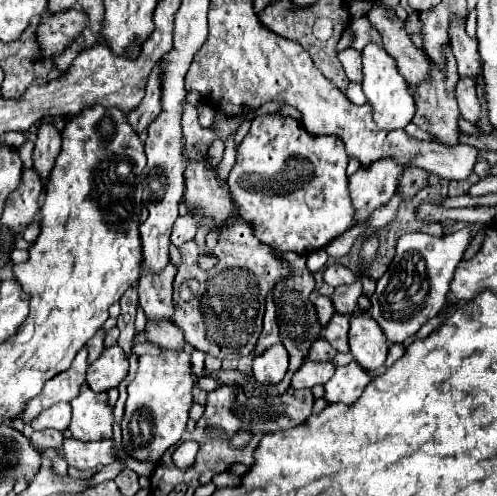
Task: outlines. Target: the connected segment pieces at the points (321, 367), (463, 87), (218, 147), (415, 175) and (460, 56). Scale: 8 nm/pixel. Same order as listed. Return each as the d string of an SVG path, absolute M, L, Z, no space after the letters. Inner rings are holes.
M307 360L293 376L293 388L313 388L317 384L325 384L335 374L333 362L313 362Z
M459 78L455 94L457 94L457 104L459 104L463 118L475 124L479 120L479 100L475 94L475 80Z
M220 139L215 140L209 148L207 157L211 167L216 167L222 160L224 154L224 143Z
M409 166L407 170L403 170L401 174L401 182L399 182L399 188L397 188L397 194L403 198L403 200L409 200L413 198L423 186L427 186L427 172L425 170L419 170L415 166Z
M451 16L449 40L451 40L453 56L457 58L457 64L459 64L459 74L477 78L479 72L481 72L477 42L465 34L465 20L463 18Z

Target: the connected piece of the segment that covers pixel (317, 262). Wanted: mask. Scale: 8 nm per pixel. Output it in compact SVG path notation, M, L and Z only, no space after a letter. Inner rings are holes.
M321 248L321 250L315 250L315 252L311 252L311 254L307 254L307 268L309 268L311 272L323 270L325 262L327 262L327 252L325 252L323 248Z

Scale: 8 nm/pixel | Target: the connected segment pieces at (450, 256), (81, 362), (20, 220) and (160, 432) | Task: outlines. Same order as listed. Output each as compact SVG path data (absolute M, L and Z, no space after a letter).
M469 228L443 238L433 238L429 234L403 234L399 238L397 254L389 270L379 278L369 310L391 344L403 344L407 338L415 336L427 320L435 318L443 310L455 266L461 262L469 246L469 238Z
M83 348L75 356L73 364L65 372L51 378L45 384L43 392L29 402L27 410L21 416L23 422L25 424L31 422L37 414L41 414L45 408L49 408L49 406L53 406L57 402L71 402L79 394L81 384L85 384L85 370L87 370L87 350Z
M23 170L21 174L21 184L17 186L15 192L9 194L5 206L3 206L3 216L1 224L23 234L23 230L33 222L35 214L39 212L39 196L41 196L41 182L37 178L37 172Z
M161 348L161 354L143 354L139 356L139 368L133 382L127 386L127 406L121 420L123 430L123 448L131 458L141 462L159 462L165 450L179 442L189 420L193 376L191 376L191 354L187 350L167 350Z

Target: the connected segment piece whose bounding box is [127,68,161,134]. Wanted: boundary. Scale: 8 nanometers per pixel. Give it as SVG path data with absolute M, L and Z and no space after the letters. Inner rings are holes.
M155 68L147 80L143 102L139 104L139 108L129 112L127 122L139 134L149 128L149 124L157 118L159 112L161 112L161 70Z

